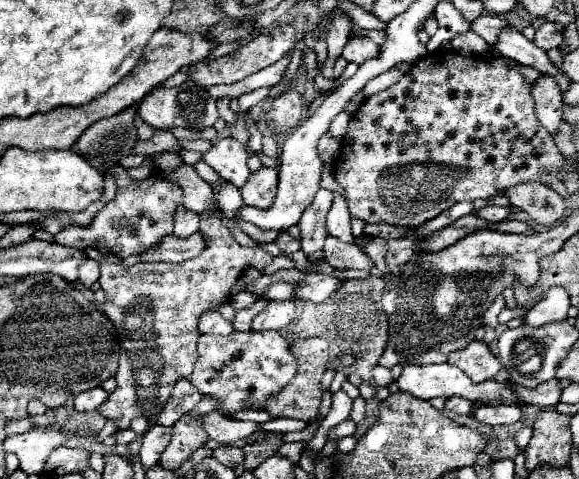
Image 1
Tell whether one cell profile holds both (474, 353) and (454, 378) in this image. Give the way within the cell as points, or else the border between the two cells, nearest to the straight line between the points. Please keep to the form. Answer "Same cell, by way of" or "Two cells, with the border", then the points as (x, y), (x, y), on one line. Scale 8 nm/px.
Two cells, with the border (447, 362), (461, 369), (466, 375), (469, 375), (474, 383), (482, 383), (482, 381), (494, 379)

